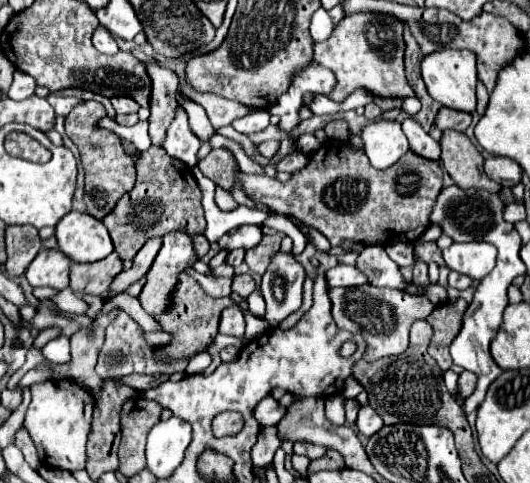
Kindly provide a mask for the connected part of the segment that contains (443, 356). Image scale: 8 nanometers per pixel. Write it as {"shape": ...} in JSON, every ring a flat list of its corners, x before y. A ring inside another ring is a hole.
{"shape":[[465,300,443,302,443,304,435,306,435,310,427,318,427,322,435,330,427,351,437,360,441,370,449,370,453,364,451,356,449,356,449,344,461,330,461,318,463,318,465,308,467,308]]}

